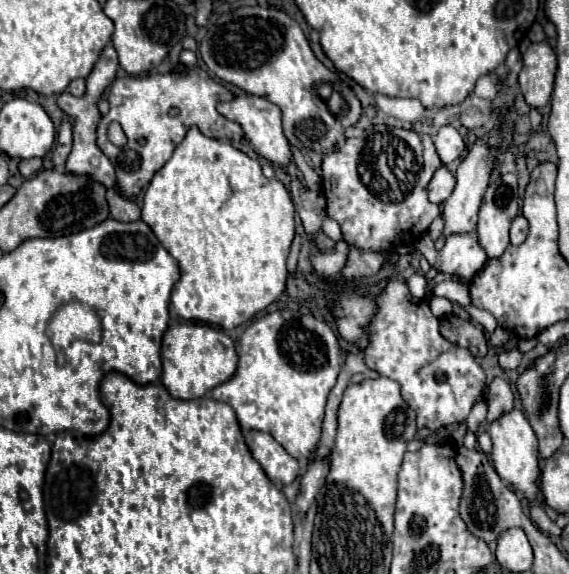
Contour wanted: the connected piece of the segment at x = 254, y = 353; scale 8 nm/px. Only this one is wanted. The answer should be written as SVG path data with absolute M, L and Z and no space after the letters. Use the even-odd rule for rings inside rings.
M282 308L252 322L237 342L236 351L239 361L232 380L214 388L212 396L234 408L238 424L244 432L248 430L268 432L296 460L308 458L318 444L326 398L330 388L336 384L336 376L340 372L340 346L332 328L324 320L318 320L310 314L300 314L298 310Z

